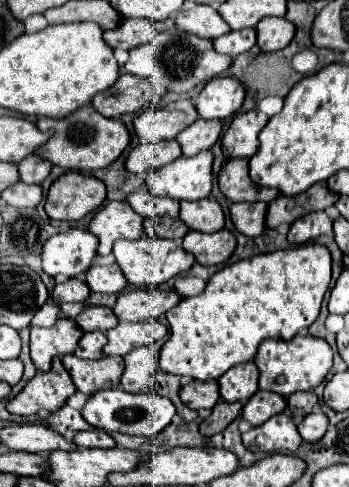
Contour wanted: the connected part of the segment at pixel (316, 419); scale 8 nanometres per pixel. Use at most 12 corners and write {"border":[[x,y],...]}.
{"border":[[309,414],[299,424],[299,434],[309,444],[327,432],[327,416]]}

